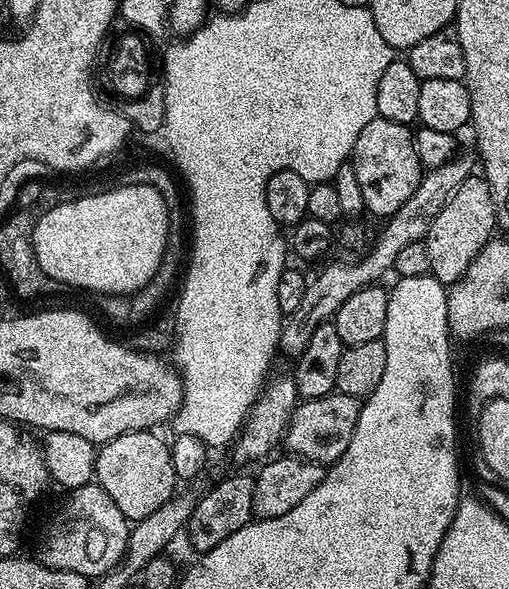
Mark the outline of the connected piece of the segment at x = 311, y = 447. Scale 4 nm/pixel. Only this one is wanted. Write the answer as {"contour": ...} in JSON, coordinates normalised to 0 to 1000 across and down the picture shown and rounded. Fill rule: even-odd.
{"contour":[[[666,667],[583,683],[582,699],[570,708],[566,725],[558,730],[556,757],[566,757],[576,774],[607,779],[613,786],[658,786],[672,776],[672,769],[680,769],[688,742],[695,742],[709,689],[709,679]]]}

